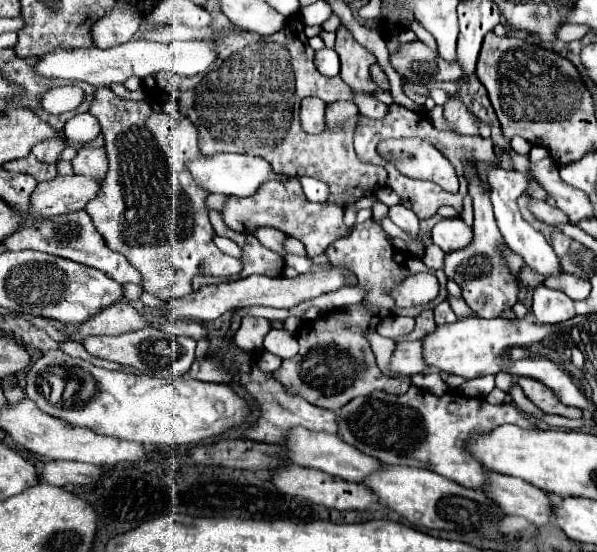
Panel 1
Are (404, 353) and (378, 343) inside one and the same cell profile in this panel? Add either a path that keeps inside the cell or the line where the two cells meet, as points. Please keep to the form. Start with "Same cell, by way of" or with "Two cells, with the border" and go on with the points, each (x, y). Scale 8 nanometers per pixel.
Two cells, with the border (395, 376), (394, 373), (392, 373), (392, 370), (389, 368), (389, 362), (390, 355), (393, 355), (393, 352), (395, 351), (396, 344)

